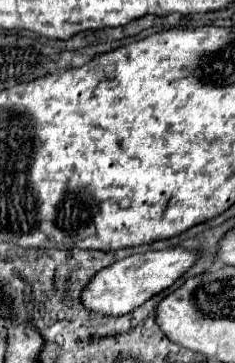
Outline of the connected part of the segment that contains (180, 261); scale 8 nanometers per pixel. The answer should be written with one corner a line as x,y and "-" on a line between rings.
181,247
163,249
163,251
147,251
141,255
129,255
113,267
105,267
99,271
89,285
81,291
81,303
85,309
99,315
125,315
143,305
155,293
167,289
179,275
183,275
195,263
195,253
185,251

